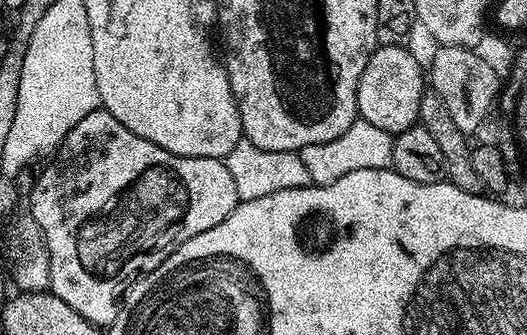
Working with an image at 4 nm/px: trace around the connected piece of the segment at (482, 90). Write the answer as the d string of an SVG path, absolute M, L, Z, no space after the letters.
M445 45L436 48L435 58L429 65L430 88L449 107L449 115L453 115L453 123L461 127L461 131L468 135L475 135L492 112L491 104L495 101L495 92L501 86L501 80L492 68L479 59L474 48L465 45Z

